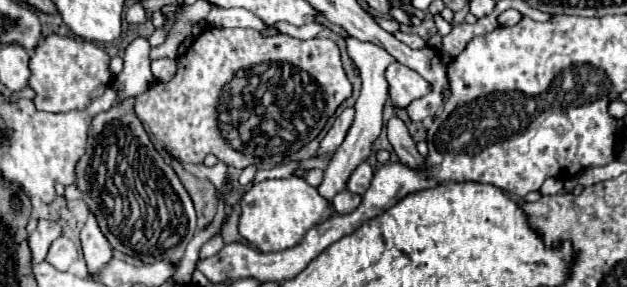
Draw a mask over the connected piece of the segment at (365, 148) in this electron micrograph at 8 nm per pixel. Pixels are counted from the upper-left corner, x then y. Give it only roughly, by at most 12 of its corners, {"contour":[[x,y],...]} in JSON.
{"contour":[[347,37],[363,87],[319,193],[327,201],[369,157],[387,103],[383,47]]}

